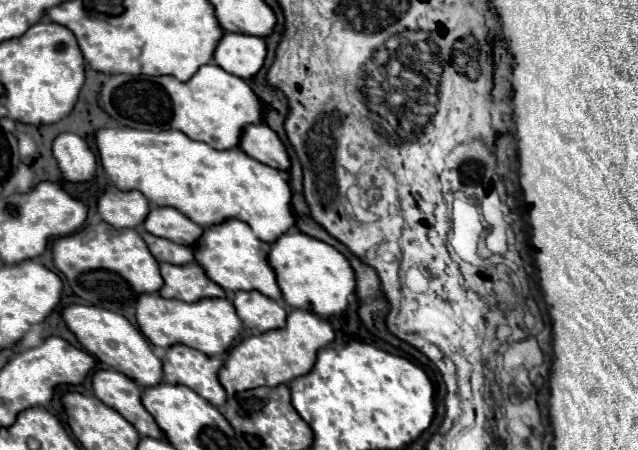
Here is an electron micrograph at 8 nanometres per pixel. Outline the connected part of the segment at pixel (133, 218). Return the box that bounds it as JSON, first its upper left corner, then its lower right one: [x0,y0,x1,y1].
[96,186,150,228]

